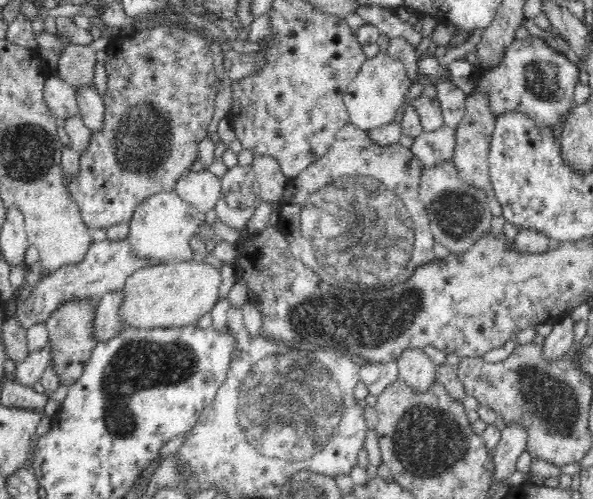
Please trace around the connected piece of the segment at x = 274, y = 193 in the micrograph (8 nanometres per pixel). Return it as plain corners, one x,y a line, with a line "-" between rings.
255,154
251,167
256,174
262,200
280,203
288,177
283,174
279,161
271,156

